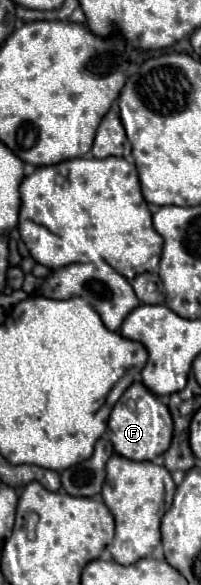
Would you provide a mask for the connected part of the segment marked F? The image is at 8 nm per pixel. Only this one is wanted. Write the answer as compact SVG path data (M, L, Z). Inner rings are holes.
M133 382L127 388L127 392L111 410L107 422L107 438L111 440L115 452L129 460L153 460L155 456L163 454L171 444L171 434L173 434L173 420L167 406L155 394L151 394L141 382ZM127 400L133 400L135 406L131 408Z

